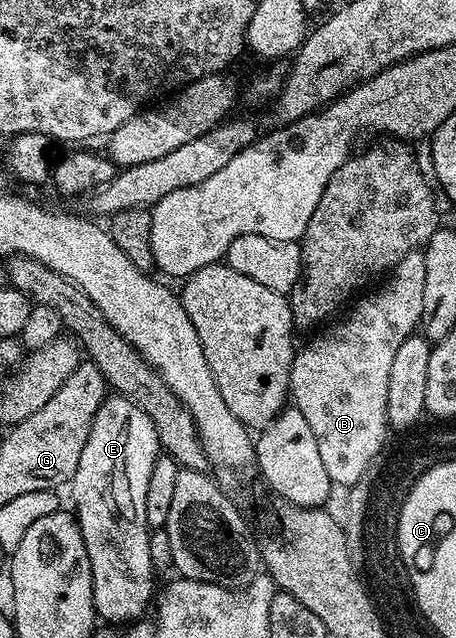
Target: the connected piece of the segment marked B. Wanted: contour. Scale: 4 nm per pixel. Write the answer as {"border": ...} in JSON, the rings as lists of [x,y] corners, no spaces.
{"border":[[[414,252],[403,256],[403,260],[399,260],[399,264],[388,277],[373,288],[378,290],[370,289],[362,293],[348,307],[349,315],[342,322],[321,328],[326,330],[318,329],[316,331],[318,334],[302,350],[300,347],[294,353],[289,381],[291,402],[307,419],[307,425],[315,435],[315,444],[319,447],[319,456],[327,467],[327,476],[335,485],[354,486],[367,472],[368,466],[382,457],[381,449],[385,446],[385,437],[391,434],[387,420],[387,380],[391,380],[391,363],[395,360],[399,344],[403,344],[403,340],[410,338],[420,327],[423,312],[423,283],[426,277],[424,253]]]}

